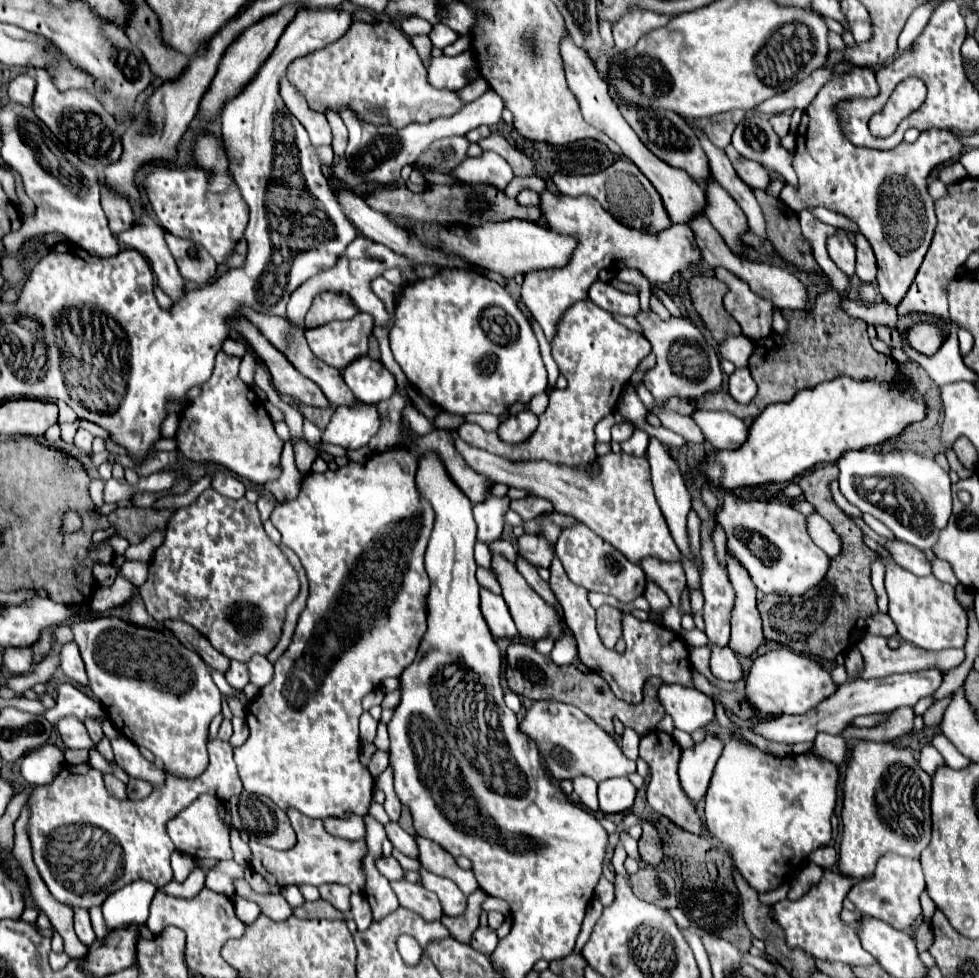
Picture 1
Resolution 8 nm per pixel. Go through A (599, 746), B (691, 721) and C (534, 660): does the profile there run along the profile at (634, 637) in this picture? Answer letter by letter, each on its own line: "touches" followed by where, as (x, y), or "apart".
A: apart
B: touches (678, 683)
C: touches (623, 699)

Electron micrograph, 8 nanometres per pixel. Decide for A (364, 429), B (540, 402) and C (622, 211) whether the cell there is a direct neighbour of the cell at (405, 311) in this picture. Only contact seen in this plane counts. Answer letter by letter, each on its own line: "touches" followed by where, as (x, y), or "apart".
A: apart
B: touches (535, 395)
C: apart

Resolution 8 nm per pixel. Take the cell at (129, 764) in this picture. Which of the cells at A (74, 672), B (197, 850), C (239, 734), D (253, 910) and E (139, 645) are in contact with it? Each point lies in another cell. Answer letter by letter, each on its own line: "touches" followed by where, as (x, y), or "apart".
A: apart
B: apart
C: apart
D: apart
E: touches (130, 740)

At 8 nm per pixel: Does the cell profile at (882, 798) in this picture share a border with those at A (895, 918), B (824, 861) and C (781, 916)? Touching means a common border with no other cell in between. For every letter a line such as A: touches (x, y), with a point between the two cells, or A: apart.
A: touches (878, 860)
B: touches (837, 855)
C: touches (846, 876)

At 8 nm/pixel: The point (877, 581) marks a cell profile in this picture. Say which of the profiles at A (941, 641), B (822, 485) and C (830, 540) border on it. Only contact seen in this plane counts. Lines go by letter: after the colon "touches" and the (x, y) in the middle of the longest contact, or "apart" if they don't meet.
A: touches (885, 587)
B: touches (871, 583)
C: apart

